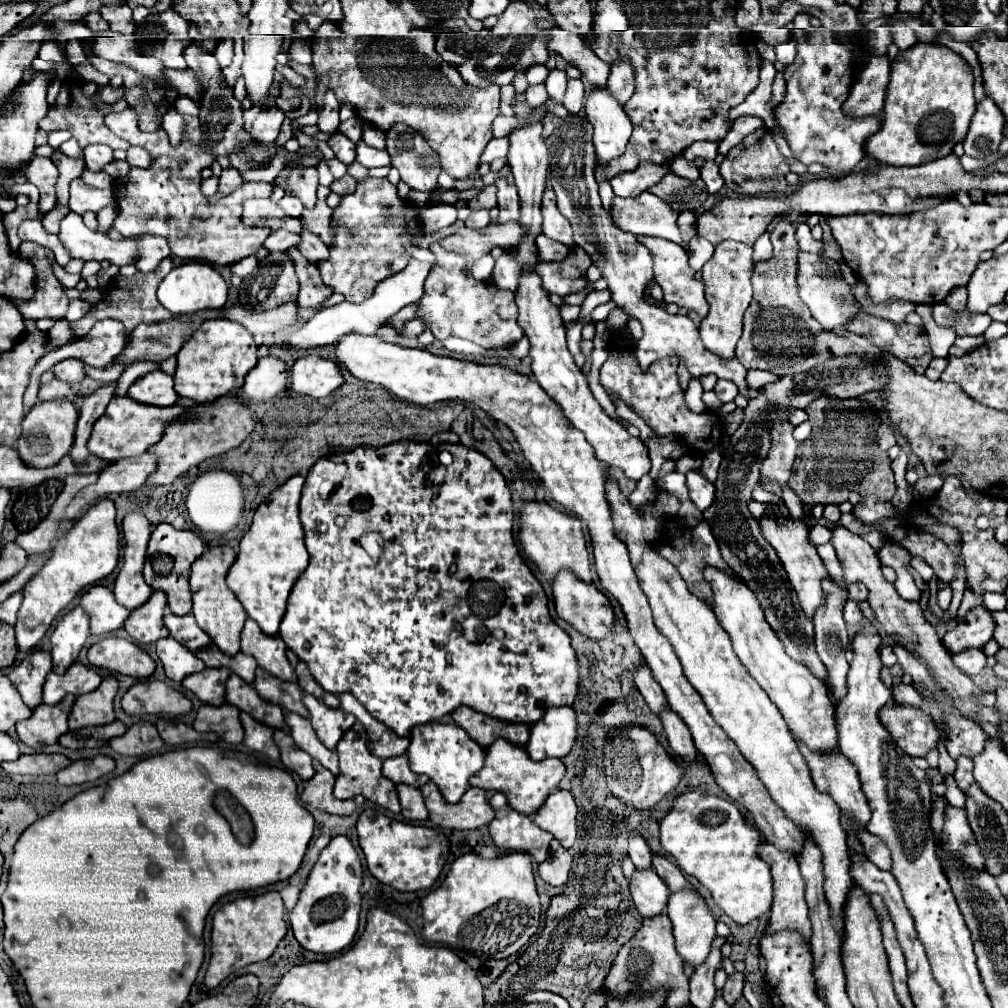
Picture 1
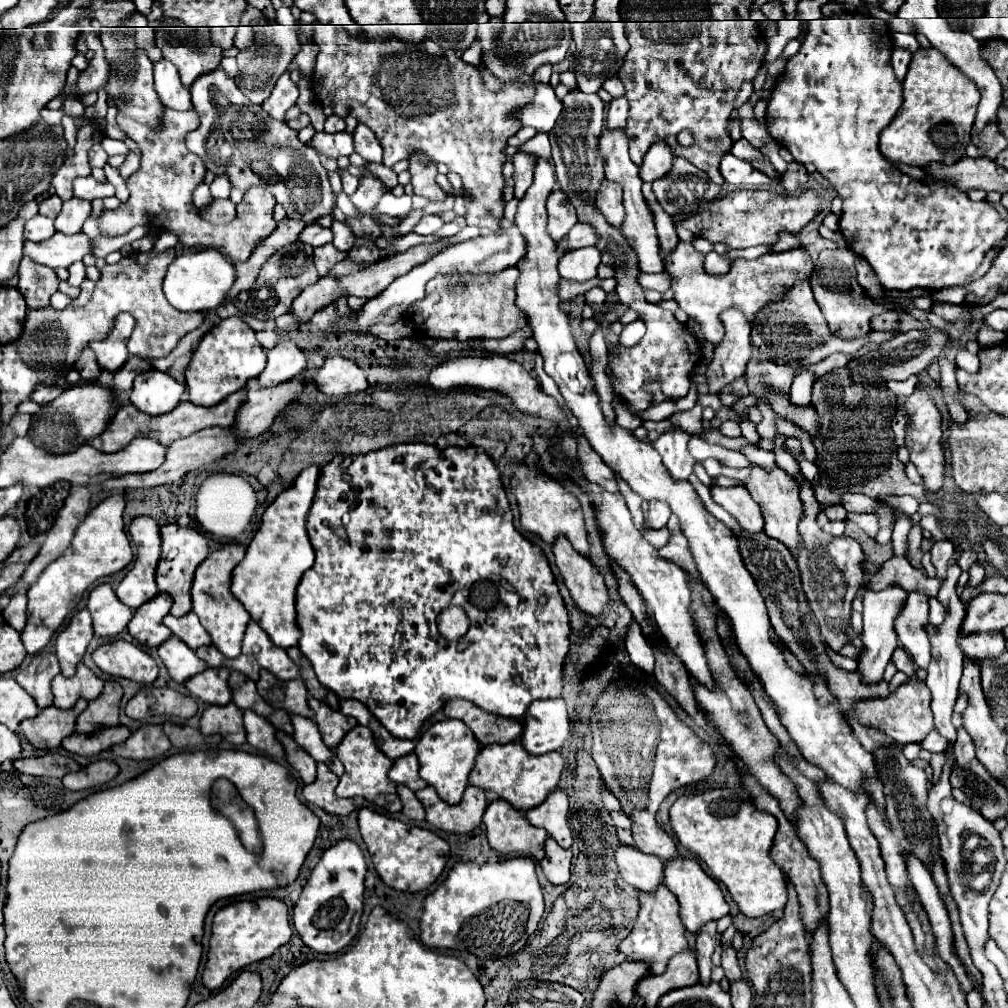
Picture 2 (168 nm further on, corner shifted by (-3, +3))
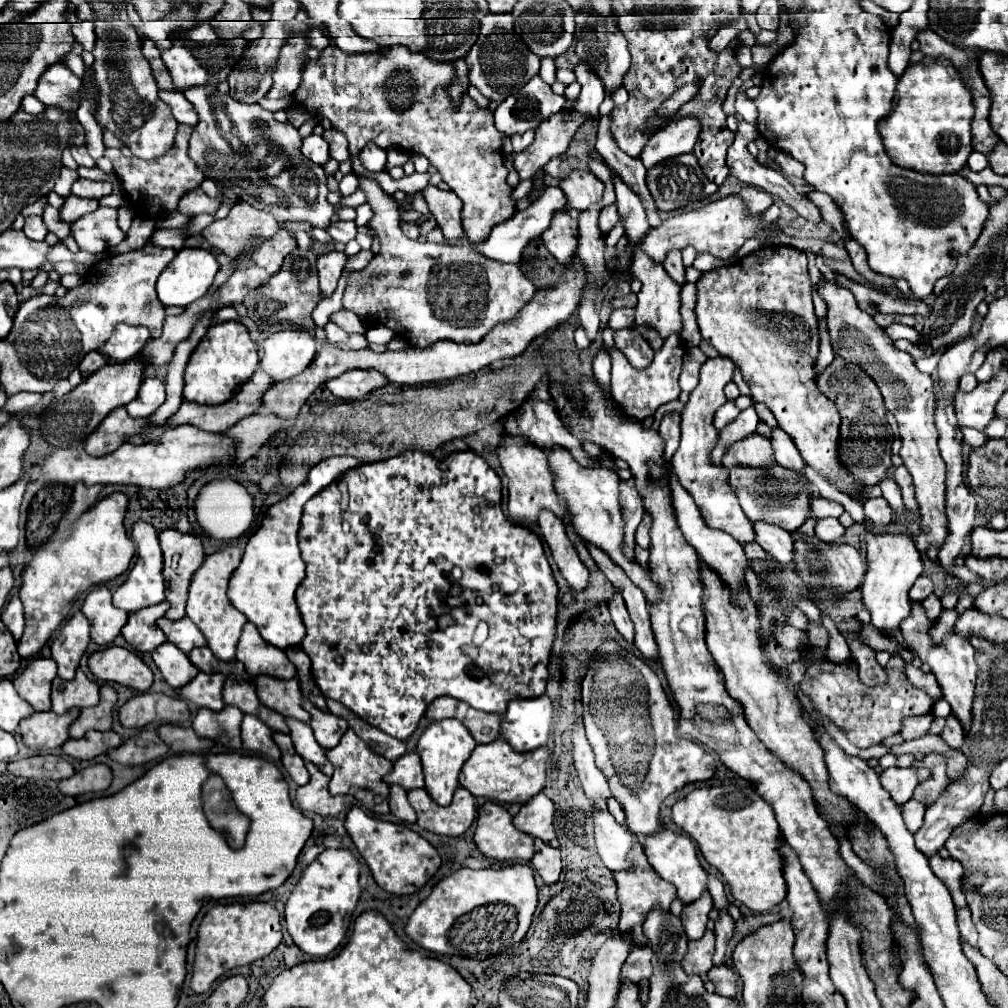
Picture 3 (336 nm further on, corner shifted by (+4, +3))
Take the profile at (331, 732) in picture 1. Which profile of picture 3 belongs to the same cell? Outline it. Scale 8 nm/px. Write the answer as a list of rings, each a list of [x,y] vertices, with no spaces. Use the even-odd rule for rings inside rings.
[[[304,700],[302,706],[304,706],[304,708],[310,712],[310,716],[312,716],[310,726],[312,726],[312,730],[314,730],[314,736],[316,736],[318,744],[320,744],[322,748],[326,748],[326,750],[334,748],[334,746],[340,742],[342,734],[348,730],[348,722],[342,720],[342,718],[338,718],[338,716],[334,716],[334,714],[330,714],[330,712],[318,710],[310,700]]]

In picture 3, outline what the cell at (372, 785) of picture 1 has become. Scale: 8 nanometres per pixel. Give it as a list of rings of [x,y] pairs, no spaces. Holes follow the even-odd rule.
[[[346,730],[338,746],[328,750],[328,760],[334,766],[334,776],[330,780],[330,794],[350,794],[360,800],[374,814],[388,814],[388,784],[384,776],[392,770],[392,762],[374,754],[356,734],[354,730]]]

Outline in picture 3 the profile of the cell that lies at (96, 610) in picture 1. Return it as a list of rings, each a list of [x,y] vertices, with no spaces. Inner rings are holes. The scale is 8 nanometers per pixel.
[[[104,586],[94,588],[88,594],[82,612],[90,620],[90,638],[100,646],[112,644],[122,626],[128,622],[128,612],[114,608],[112,592]]]

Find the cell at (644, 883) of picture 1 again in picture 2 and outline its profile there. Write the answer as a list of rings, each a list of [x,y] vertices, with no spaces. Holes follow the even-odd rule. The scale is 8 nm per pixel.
[[[619,846],[615,852],[615,862],[627,884],[641,892],[655,892],[665,880],[665,864],[657,856],[645,856],[629,846]]]

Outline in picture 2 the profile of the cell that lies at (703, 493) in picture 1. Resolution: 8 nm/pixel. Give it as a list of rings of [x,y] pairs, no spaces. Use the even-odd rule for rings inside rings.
[[[711,484],[709,488],[711,488],[711,498],[719,506],[723,506],[743,528],[747,528],[749,532],[763,530],[761,528],[761,512],[745,486],[741,486],[741,484],[737,484],[737,486]]]

